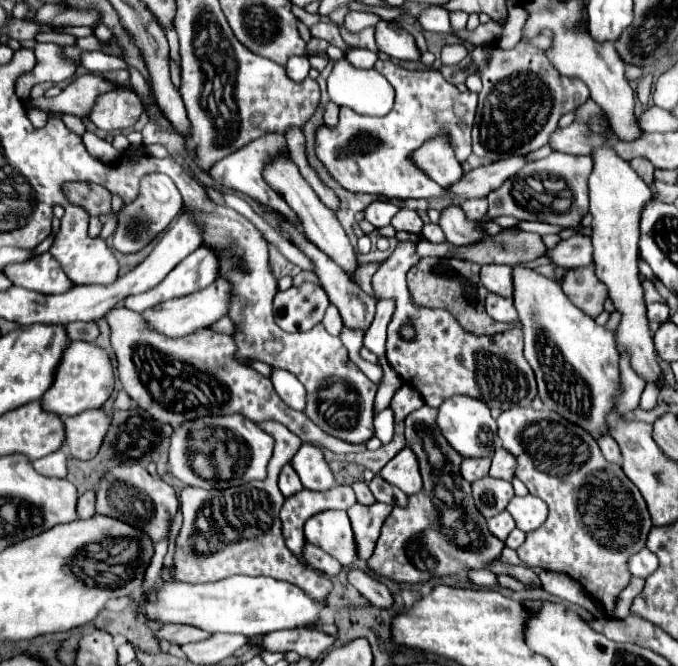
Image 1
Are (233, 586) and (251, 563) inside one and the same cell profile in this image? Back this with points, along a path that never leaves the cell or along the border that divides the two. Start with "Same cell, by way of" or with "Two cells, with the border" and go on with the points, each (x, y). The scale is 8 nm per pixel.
Two cells, with the border (179, 581), (200, 584), (215, 583), (234, 575), (266, 576), (288, 581), (288, 583), (297, 585), (298, 589), (300, 589)

